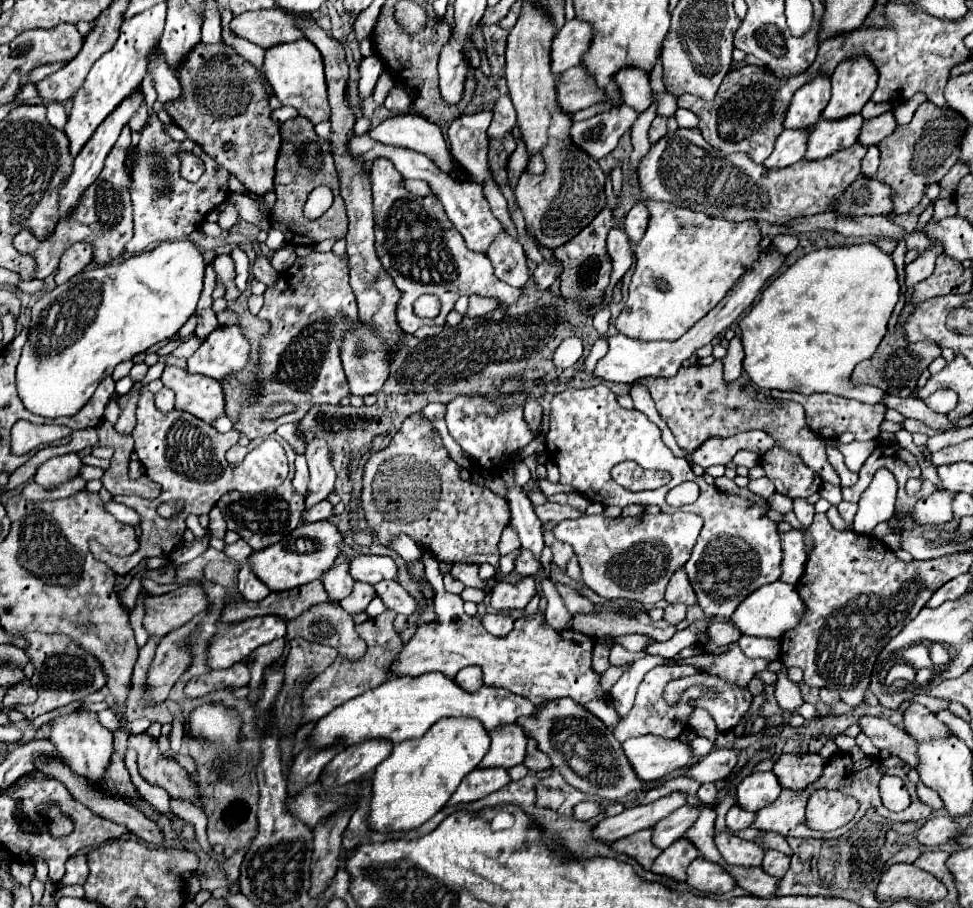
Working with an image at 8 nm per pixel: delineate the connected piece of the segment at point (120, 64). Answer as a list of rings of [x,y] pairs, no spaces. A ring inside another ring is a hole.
[[[166,2],[156,4],[154,8],[148,8],[146,12],[132,16],[132,20],[126,20],[122,24],[120,38],[114,44],[114,48],[94,62],[82,88],[72,98],[74,106],[72,106],[72,112],[68,114],[68,122],[64,126],[64,132],[70,140],[72,156],[78,156],[78,152],[90,140],[94,130],[104,122],[104,118],[108,114],[112,114],[118,108],[118,104],[122,100],[126,100],[132,94],[142,90],[142,80],[146,74],[146,56],[158,44],[158,40],[162,36],[164,20],[166,20]]]

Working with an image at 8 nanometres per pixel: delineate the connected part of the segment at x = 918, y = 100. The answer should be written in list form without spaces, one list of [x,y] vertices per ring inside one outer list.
[[[918,94],[918,96],[914,96],[912,100],[908,100],[908,102],[902,102],[902,104],[894,106],[894,108],[892,108],[892,114],[894,114],[896,122],[898,122],[898,124],[908,124],[908,122],[912,120],[912,116],[914,116],[916,108],[918,108],[918,106],[920,106],[924,100],[926,100],[926,96]]]

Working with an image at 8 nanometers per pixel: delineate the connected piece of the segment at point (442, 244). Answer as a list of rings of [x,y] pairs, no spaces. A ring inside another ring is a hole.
[[[378,158],[370,170],[372,198],[374,198],[374,230],[376,252],[384,270],[394,278],[396,288],[402,292],[398,302],[400,326],[406,334],[414,334],[424,324],[444,326],[448,312],[454,308],[460,296],[484,296],[498,300],[500,306],[512,306],[522,296],[522,290],[498,280],[492,272],[492,264],[486,254],[470,252],[454,228],[440,200],[416,200],[402,186],[402,176],[390,160]],[[422,294],[436,294],[442,302],[442,310],[434,320],[414,316],[412,304]]]

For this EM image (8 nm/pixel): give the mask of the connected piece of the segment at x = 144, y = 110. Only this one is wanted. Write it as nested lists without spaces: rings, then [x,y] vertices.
[[[144,101],[138,111],[134,114],[129,122],[129,126],[132,132],[138,131],[144,126],[148,115],[148,107]]]

